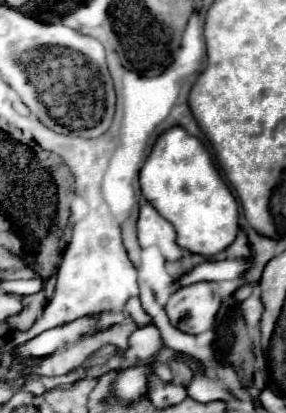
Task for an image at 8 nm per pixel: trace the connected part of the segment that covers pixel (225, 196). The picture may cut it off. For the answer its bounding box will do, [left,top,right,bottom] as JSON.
[140,126,238,258]

